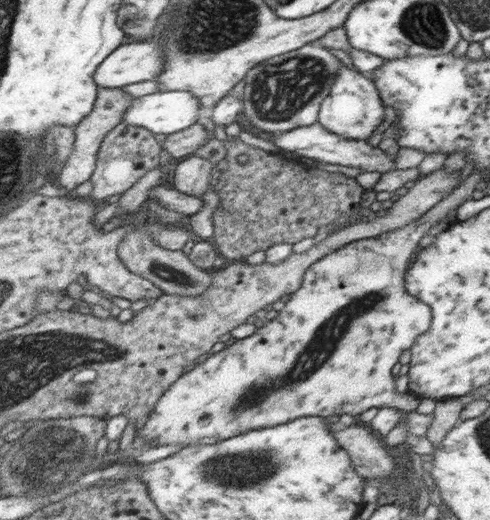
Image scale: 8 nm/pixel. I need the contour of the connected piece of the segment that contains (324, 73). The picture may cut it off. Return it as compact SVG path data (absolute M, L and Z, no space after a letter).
M310 44L256 65L244 79L244 115L252 125L272 134L317 124L320 121L321 106L332 93L332 85L341 71L342 65L341 59L337 55L333 55L329 49L325 49L325 46L315 47Z

